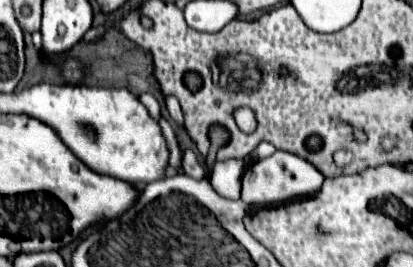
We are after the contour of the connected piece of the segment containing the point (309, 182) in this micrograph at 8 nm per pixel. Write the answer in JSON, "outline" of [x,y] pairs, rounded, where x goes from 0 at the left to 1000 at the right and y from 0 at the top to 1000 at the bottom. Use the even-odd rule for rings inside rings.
{"outline":[[[663,569],[654,592],[625,599],[610,614],[586,674],[586,749],[596,764],[651,772],[690,760],[722,734],[755,734],[775,712],[785,659],[736,592],[712,584],[702,569]]]}

